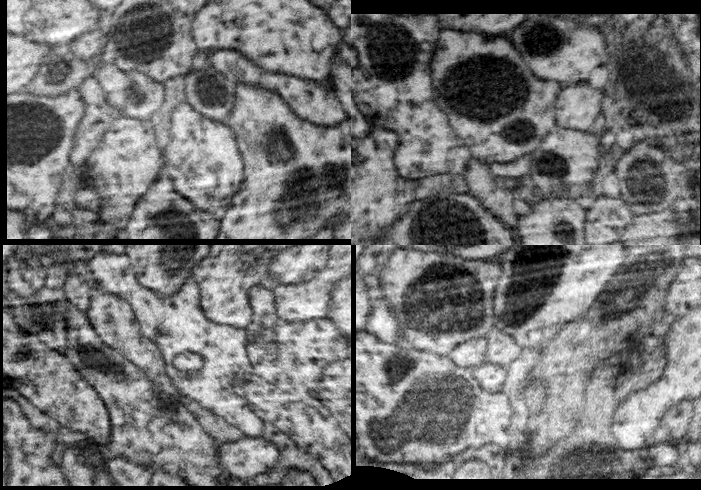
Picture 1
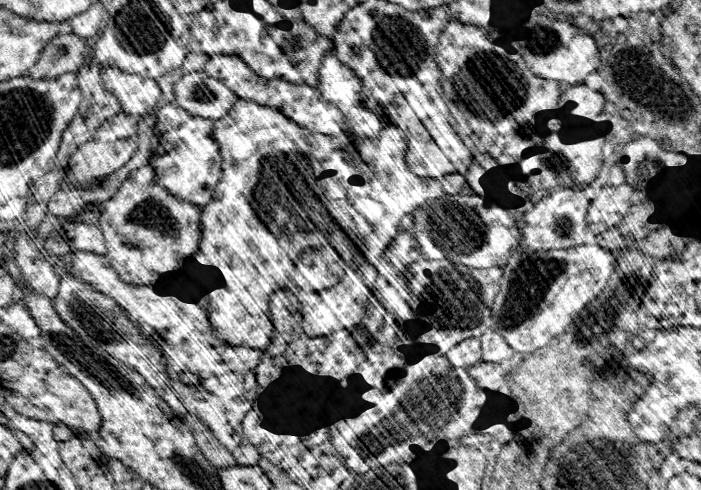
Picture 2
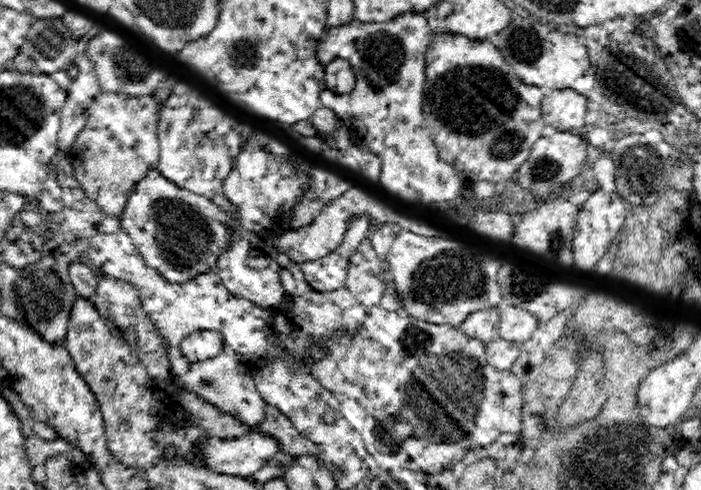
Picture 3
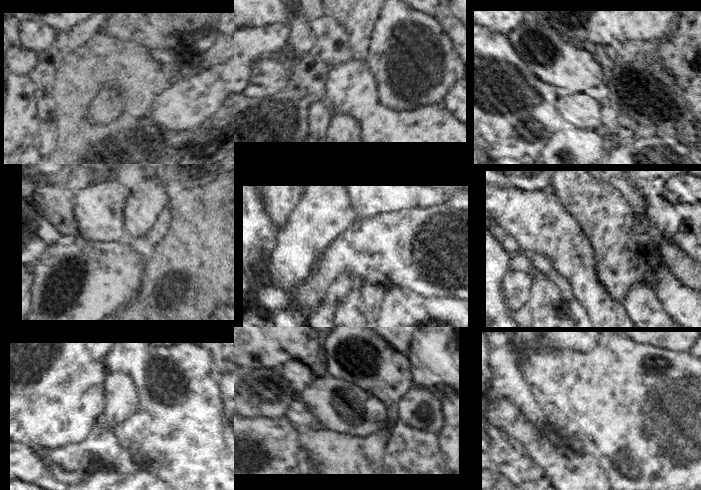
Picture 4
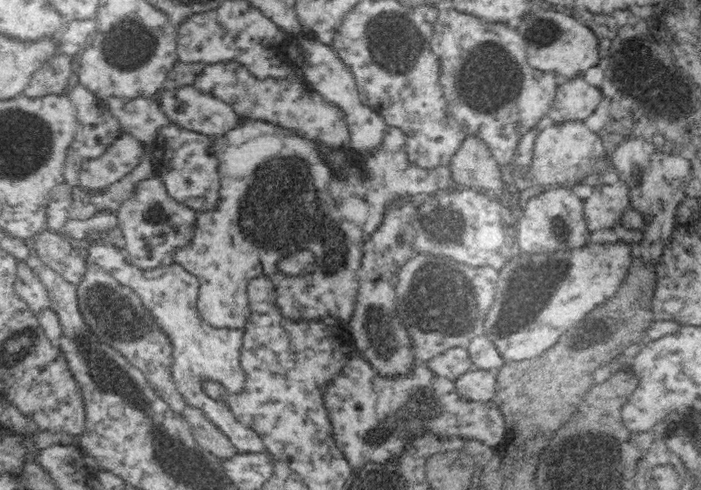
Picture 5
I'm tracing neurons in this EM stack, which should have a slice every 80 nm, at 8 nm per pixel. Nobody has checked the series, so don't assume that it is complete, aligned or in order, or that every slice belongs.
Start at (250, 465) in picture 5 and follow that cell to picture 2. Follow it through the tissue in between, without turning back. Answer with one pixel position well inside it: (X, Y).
(240, 487)

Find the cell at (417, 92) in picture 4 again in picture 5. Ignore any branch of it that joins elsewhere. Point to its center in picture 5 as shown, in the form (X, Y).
(155, 228)

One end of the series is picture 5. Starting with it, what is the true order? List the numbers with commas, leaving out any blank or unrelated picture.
5, 2, 1, 3, 4

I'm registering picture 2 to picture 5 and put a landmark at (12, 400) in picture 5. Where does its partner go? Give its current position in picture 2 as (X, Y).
(17, 395)

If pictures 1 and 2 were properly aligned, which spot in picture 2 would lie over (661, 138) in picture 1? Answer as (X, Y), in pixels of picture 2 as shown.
(662, 130)

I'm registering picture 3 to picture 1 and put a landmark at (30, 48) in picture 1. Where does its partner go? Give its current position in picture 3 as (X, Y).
(24, 17)

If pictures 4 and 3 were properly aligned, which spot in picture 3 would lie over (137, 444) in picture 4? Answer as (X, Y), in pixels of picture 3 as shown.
(354, 119)

